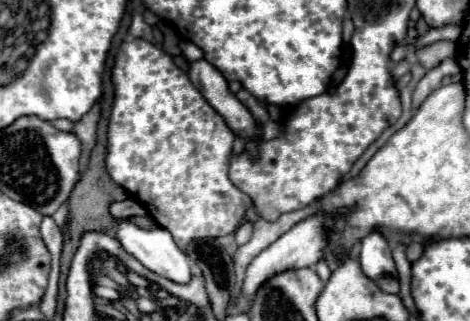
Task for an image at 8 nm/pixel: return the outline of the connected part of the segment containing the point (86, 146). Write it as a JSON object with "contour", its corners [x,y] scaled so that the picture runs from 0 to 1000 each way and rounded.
{"contour":[[[206,315],[198,327],[198,340],[172,371],[160,383],[155,396],[155,414],[172,433],[177,445],[177,483],[172,483],[172,514],[181,514],[189,502],[189,477],[194,464],[202,458],[206,445],[206,383],[211,383],[211,364],[215,364],[215,315]]]}

